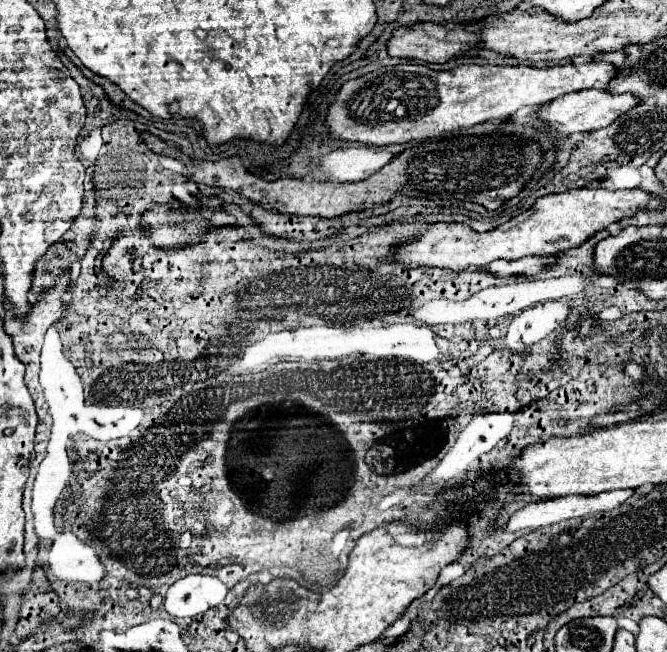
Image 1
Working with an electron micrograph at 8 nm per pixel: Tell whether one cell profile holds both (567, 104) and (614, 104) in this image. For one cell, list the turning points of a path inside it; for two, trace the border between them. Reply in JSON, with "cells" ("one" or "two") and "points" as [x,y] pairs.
{"cells":"one","points":[[591,108]]}

